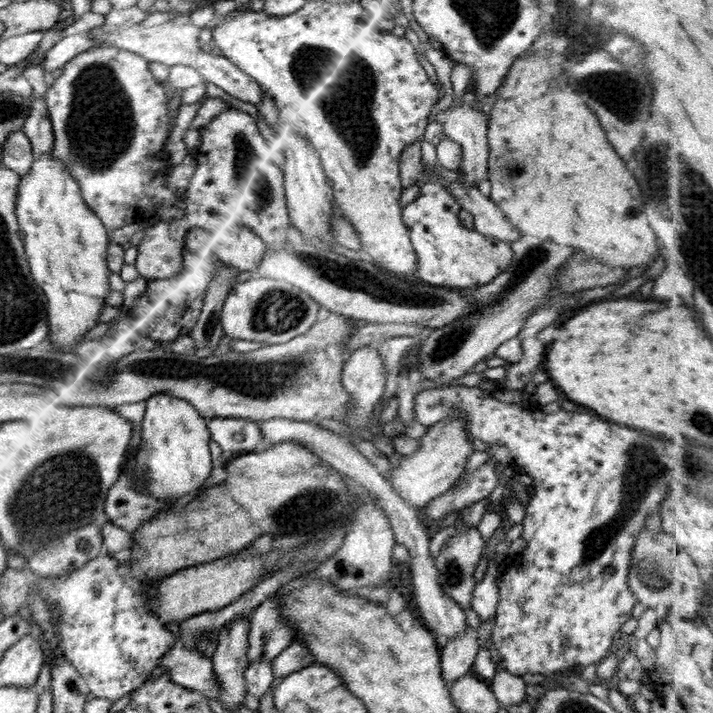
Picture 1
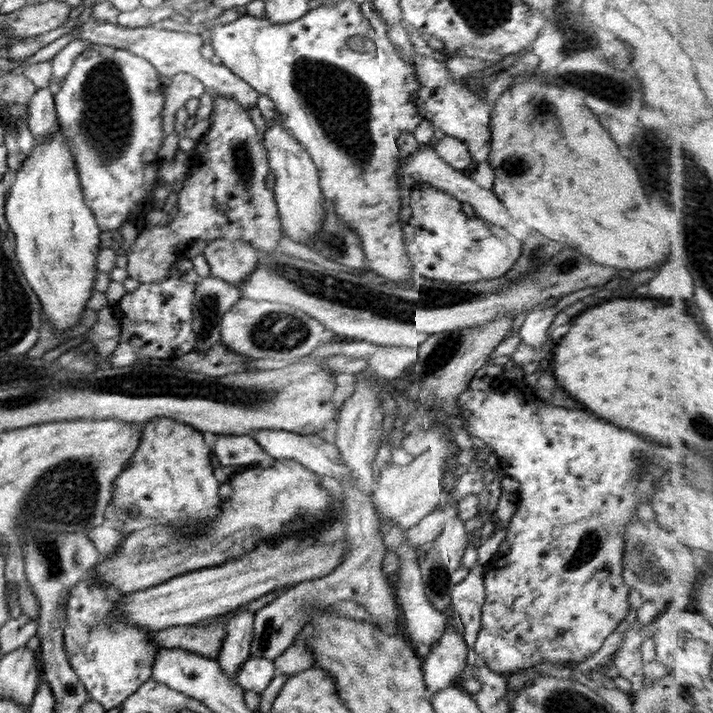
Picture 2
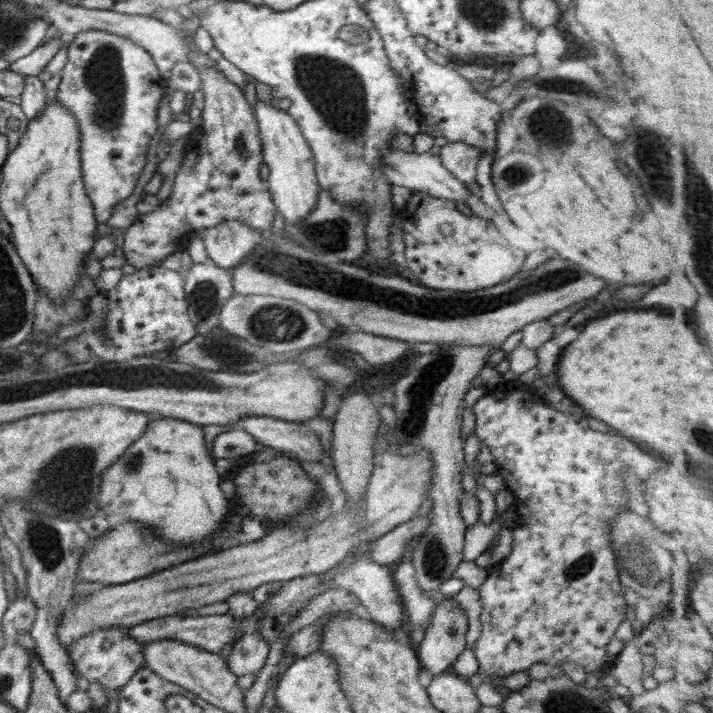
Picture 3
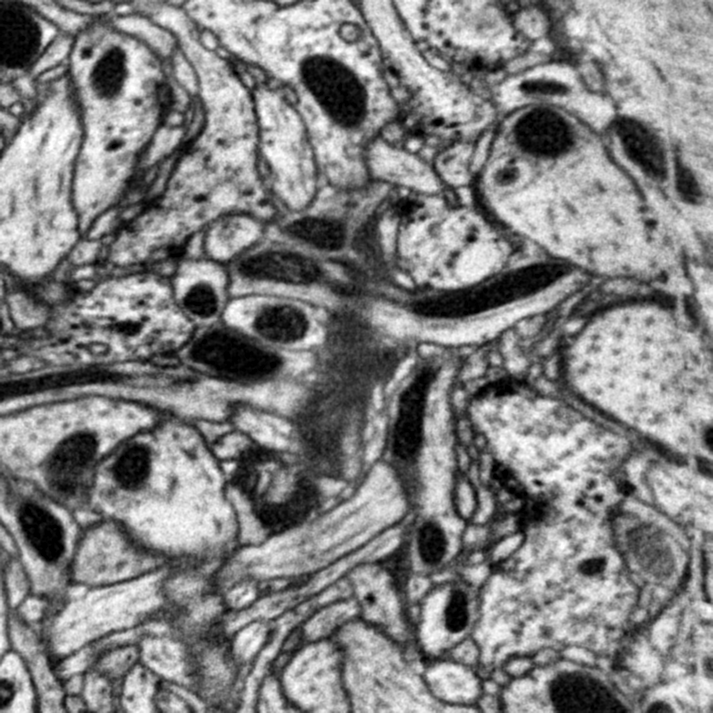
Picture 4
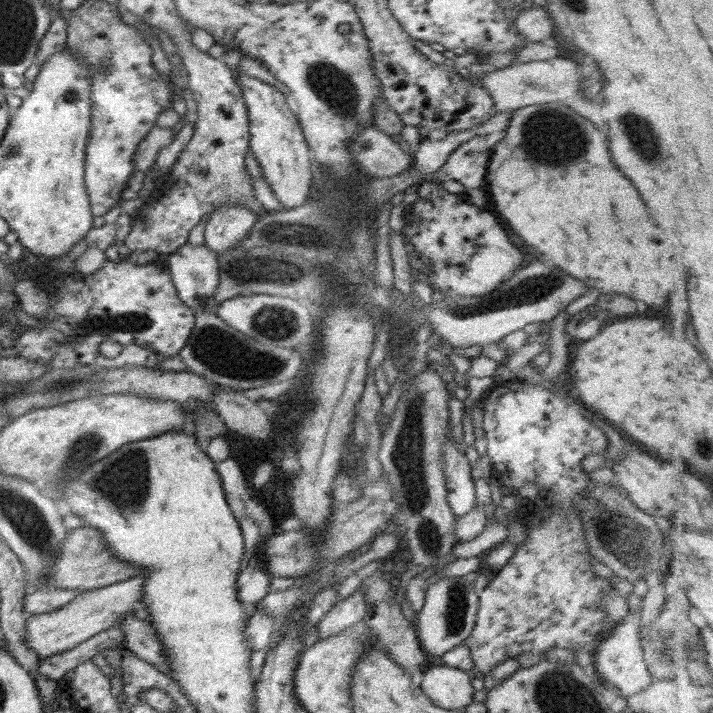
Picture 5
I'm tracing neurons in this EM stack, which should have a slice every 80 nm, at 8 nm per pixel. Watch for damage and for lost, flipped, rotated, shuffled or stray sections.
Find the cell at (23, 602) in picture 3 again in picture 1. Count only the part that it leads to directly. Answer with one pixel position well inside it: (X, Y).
(11, 630)

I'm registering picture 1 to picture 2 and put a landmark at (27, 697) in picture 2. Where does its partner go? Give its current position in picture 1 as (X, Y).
(27, 692)

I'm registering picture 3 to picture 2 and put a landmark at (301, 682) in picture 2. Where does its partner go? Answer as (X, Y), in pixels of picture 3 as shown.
(299, 674)

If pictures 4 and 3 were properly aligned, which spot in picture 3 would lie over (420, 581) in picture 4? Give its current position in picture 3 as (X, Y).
(422, 587)

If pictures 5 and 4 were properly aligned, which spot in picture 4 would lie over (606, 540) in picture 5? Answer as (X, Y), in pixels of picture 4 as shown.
(621, 538)

